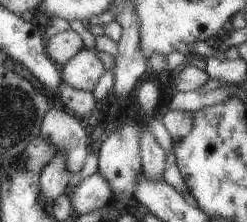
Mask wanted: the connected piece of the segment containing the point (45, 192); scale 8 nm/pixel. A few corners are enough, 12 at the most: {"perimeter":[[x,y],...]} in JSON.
{"perimeter":[[63,153],[46,164],[40,176],[40,193],[55,200],[74,174]]}

